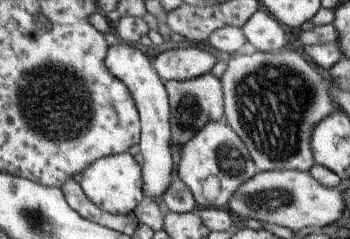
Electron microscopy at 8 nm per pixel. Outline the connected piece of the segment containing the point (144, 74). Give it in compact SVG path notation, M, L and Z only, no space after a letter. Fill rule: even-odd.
M118 43L116 46L108 48L106 63L112 74L123 80L131 89L132 96L135 97L136 104L139 105L143 132L139 149L143 156L145 196L153 202L154 200L163 201L164 195L176 180L177 168L177 156L173 146L170 146L173 140L173 116L165 81L152 67L148 56L143 54L139 48L132 47L128 43Z

